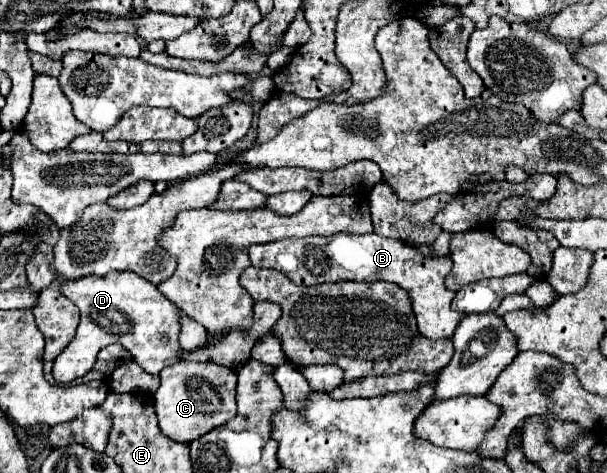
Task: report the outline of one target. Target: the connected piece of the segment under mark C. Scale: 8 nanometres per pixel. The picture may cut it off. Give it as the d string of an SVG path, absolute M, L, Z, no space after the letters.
M179 360L177 364L163 368L159 376L161 376L161 386L153 394L153 402L161 434L165 434L167 438L177 442L191 442L235 418L237 372L233 368L219 366L213 362Z

